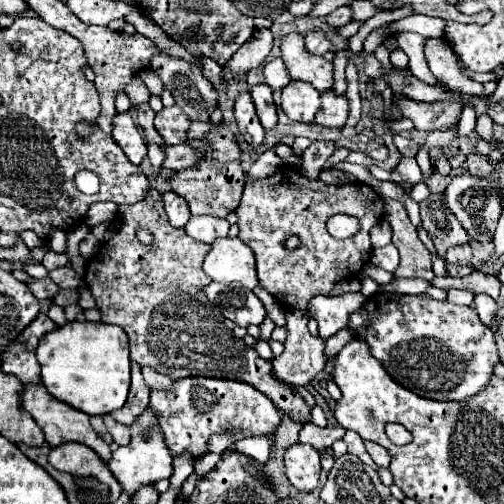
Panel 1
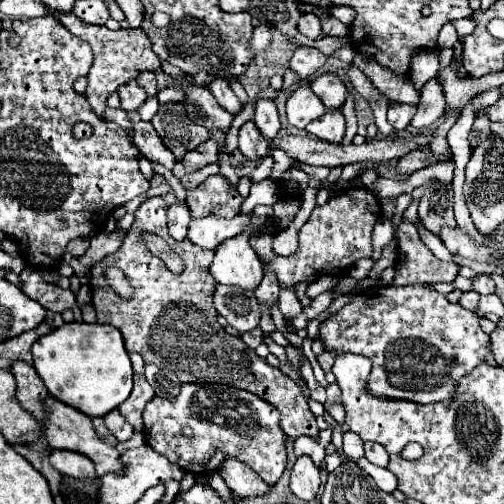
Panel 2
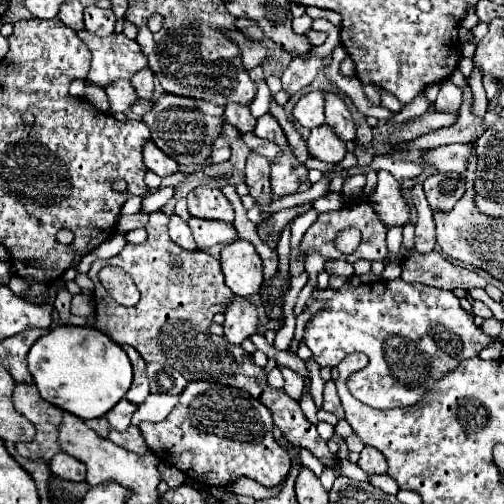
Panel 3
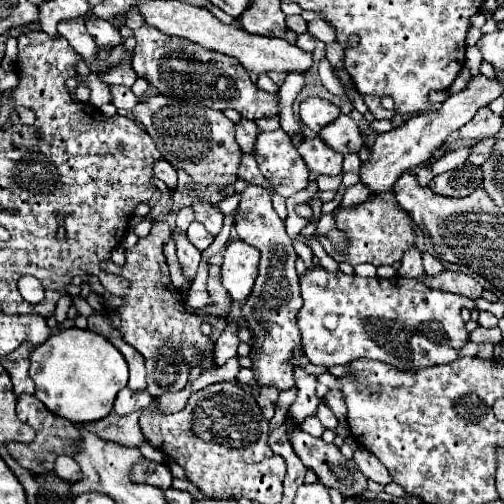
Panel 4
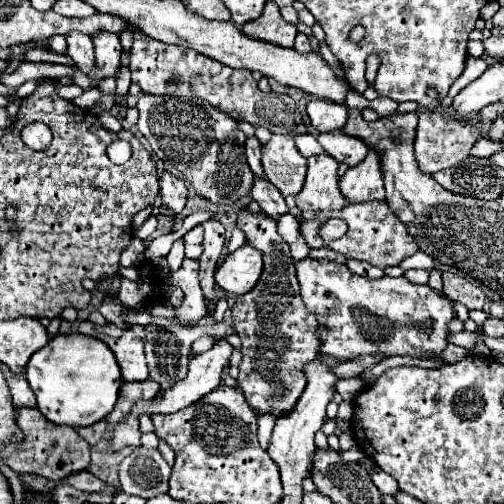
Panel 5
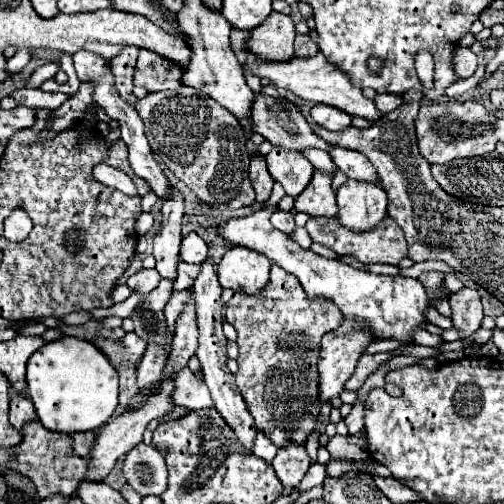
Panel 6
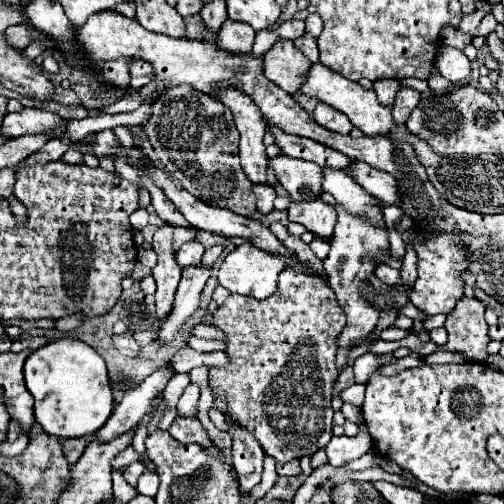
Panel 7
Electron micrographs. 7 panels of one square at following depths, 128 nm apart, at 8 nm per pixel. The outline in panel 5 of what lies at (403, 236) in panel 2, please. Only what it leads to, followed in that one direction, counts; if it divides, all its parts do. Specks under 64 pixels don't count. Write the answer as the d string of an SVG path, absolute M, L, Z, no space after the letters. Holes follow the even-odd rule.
M444 272L442 280L444 280L444 294L452 302L460 302L468 310L482 310L486 296L484 296L484 292L478 286L474 286L466 278L450 274L450 272Z

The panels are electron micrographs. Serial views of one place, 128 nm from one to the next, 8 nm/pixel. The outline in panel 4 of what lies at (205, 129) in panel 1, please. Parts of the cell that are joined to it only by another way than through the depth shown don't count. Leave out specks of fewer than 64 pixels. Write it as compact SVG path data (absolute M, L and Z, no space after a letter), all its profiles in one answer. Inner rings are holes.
M196 200L194 202L194 212L196 212L196 220L200 224L206 226L206 230L216 236L220 230L222 230L222 224L224 224L224 216L218 212L216 206L208 204L208 202L200 202Z

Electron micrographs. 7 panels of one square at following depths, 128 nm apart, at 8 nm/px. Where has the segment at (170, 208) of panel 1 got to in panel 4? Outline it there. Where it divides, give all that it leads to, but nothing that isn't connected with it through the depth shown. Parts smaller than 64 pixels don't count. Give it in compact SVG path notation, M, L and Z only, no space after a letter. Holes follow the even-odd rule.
M174 230L172 236L176 240L176 254L178 254L178 262L184 272L184 278L194 280L198 264L200 264L200 252L196 248L192 248L192 244L188 244L188 238L184 232Z

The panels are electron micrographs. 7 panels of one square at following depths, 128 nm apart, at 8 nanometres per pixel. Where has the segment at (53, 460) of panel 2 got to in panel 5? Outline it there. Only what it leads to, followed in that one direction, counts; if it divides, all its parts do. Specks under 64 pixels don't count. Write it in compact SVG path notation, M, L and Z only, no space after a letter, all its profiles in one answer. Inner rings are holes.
M76 472L76 476L68 476L68 480L66 480L68 484L72 484L74 488L78 488L78 490L82 490L82 492L102 492L104 490L104 482L102 480L98 480L96 476L92 476L90 472Z

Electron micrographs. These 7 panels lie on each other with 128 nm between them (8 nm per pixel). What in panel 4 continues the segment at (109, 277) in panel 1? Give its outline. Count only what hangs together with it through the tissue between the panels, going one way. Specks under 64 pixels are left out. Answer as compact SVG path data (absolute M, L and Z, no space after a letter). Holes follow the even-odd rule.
M154 222L154 228L150 232L148 238L142 238L134 248L126 250L126 266L118 268L114 266L110 260L102 262L100 268L108 274L118 274L122 278L126 278L130 282L130 292L126 296L114 296L110 294L100 280L96 280L94 276L88 278L90 288L106 298L106 310L110 312L110 320L114 324L114 328L118 328L124 336L124 340L134 346L144 358L152 358L158 354L158 348L164 344L174 344L174 348L180 348L180 354L184 356L184 362L190 366L192 362L200 360L200 366L204 370L212 368L212 348L214 344L210 342L208 336L204 336L200 332L200 324L202 320L198 316L186 314L184 308L188 308L178 290L174 288L172 280L170 280L170 272L168 272L168 264L166 258L162 254L162 246L168 242L170 238L170 226L166 222ZM210 266L210 278L208 278L208 292L212 296L212 306L204 308L208 314L222 314L230 310L232 298L228 296L228 292L224 292L222 284L220 284L220 266ZM290 426L290 440L292 440L292 446L298 454L298 458L304 462L304 466L308 470L312 470L320 484L324 484L326 488L334 488L338 490L344 498L354 498L354 496L362 496L366 490L368 490L368 478L356 468L356 462L354 460L346 460L338 446L336 444L326 444L324 440L320 438L314 438L310 436L308 432L304 432L302 428L296 428L296 426Z

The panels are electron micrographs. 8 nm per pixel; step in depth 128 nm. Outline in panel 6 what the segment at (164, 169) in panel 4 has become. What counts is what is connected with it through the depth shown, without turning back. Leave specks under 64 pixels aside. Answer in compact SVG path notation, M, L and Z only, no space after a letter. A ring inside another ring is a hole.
M174 190L172 200L168 204L162 204L162 226L158 234L154 236L154 258L156 258L156 270L162 278L174 280L176 278L176 266L180 262L180 224L182 224L182 210L184 210L184 198L178 190Z

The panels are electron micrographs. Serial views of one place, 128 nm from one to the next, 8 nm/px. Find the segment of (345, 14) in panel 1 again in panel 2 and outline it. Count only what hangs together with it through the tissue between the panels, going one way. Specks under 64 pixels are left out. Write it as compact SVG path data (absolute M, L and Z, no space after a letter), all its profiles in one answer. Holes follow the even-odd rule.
M328 18L326 22L322 22L322 34L324 36L346 36L348 34L348 26L338 22L336 18Z

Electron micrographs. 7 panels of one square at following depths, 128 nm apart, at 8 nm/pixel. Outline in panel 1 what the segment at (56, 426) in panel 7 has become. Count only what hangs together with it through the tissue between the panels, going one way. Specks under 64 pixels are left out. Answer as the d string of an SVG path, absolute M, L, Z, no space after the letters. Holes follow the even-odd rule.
M74 320L40 338L34 352L42 366L42 384L60 402L100 416L124 406L130 388L130 350L122 328L104 322Z

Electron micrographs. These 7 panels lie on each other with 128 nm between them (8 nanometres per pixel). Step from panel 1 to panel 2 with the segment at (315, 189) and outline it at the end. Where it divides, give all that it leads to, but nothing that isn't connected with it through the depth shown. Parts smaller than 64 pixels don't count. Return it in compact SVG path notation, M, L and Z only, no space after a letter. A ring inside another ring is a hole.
M346 190L336 198L330 198L324 206L314 208L312 216L298 234L300 246L292 256L280 258L272 252L272 238L274 238L272 234L252 236L250 244L256 250L258 258L272 266L280 286L296 288L296 284L302 282L304 278L314 282L322 272L346 270L356 260L368 258L372 254L372 230L378 218L380 218L380 204L374 194L370 194L368 190Z

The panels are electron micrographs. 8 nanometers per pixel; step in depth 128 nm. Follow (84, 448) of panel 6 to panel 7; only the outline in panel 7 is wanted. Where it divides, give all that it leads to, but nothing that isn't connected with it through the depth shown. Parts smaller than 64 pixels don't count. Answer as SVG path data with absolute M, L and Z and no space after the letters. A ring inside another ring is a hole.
M76 438L76 440L62 440L62 452L68 460L68 464L76 464L76 460L82 456L86 448L86 438Z

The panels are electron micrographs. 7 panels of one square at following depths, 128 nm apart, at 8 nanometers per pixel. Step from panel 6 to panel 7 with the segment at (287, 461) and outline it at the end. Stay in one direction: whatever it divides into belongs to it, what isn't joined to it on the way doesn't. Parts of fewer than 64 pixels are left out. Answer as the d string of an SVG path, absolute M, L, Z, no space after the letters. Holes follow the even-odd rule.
M292 460L288 464L276 464L276 472L280 476L298 476L300 474L300 462L298 460Z

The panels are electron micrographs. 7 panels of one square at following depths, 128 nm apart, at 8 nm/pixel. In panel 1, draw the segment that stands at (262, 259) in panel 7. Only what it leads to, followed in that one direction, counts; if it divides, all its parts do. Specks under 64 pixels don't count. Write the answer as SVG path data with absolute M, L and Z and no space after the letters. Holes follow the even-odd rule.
M220 238L212 244L204 260L204 272L230 286L241 286L252 290L258 286L254 252L238 238Z

